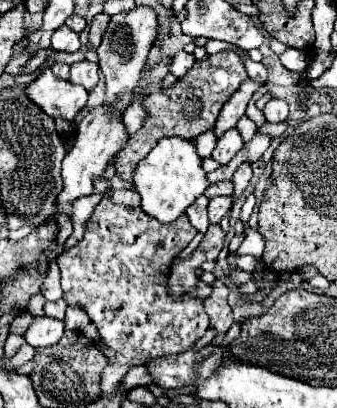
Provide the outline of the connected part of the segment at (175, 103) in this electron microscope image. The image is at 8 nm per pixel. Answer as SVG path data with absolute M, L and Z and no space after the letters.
M226 50L226 52L210 54L204 60L200 60L200 64L196 64L192 68L192 74L182 76L176 84L172 84L168 88L158 88L156 92L148 94L142 102L142 106L148 114L146 122L142 124L142 128L136 134L130 136L126 148L122 148L122 152L116 156L116 160L112 164L116 168L116 176L120 176L124 182L132 182L134 168L156 146L156 142L160 138L180 136L180 138L194 140L198 134L212 128L216 124L216 118L218 118L222 106L230 100L230 96L240 88L240 84L246 78L248 78L246 68L244 68L242 60L238 58L238 54L232 50Z

